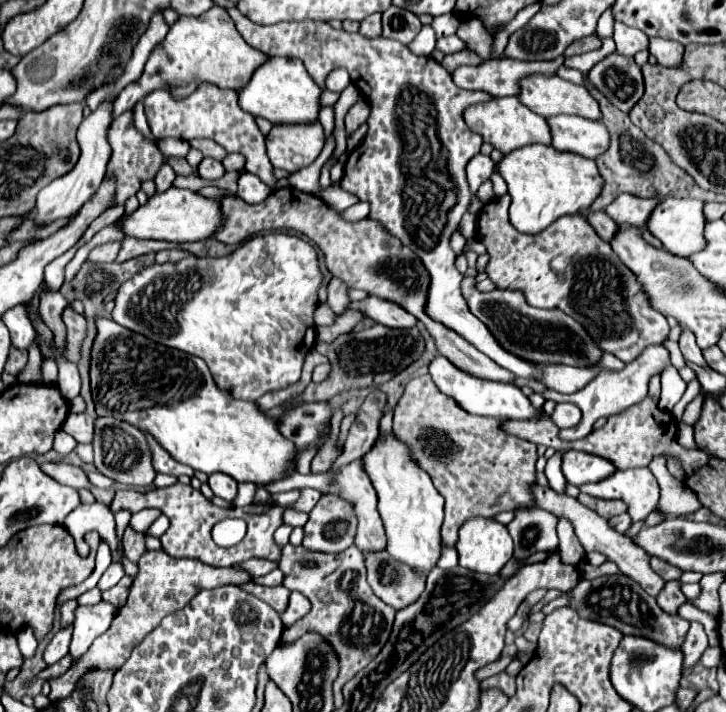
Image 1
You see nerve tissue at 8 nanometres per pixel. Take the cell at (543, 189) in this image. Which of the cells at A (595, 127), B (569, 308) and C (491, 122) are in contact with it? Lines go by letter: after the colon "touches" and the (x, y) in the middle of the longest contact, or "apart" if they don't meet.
A: touches (571, 151)
B: touches (541, 229)
C: touches (527, 145)

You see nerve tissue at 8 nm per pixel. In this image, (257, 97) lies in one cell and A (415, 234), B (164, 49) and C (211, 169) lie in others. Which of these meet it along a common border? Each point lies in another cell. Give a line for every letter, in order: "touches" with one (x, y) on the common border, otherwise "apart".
A: touches (304, 67)
B: touches (251, 74)
C: apart

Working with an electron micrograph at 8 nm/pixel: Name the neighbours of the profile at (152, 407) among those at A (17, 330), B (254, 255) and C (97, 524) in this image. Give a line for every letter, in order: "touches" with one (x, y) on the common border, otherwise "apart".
A: apart
B: touches (186, 353)
C: apart

